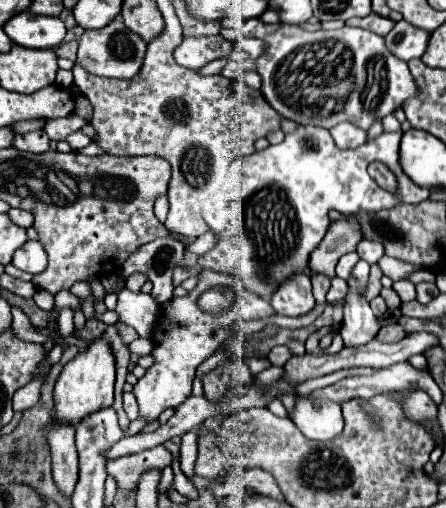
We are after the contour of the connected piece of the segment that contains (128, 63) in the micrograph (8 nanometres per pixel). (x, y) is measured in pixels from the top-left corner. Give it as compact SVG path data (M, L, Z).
M117 16L111 24L99 30L85 30L81 40L79 40L79 52L77 52L77 64L83 66L87 72L97 74L97 76L107 76L107 78L133 78L139 68L143 66L143 56L145 56L145 42L129 32Z

